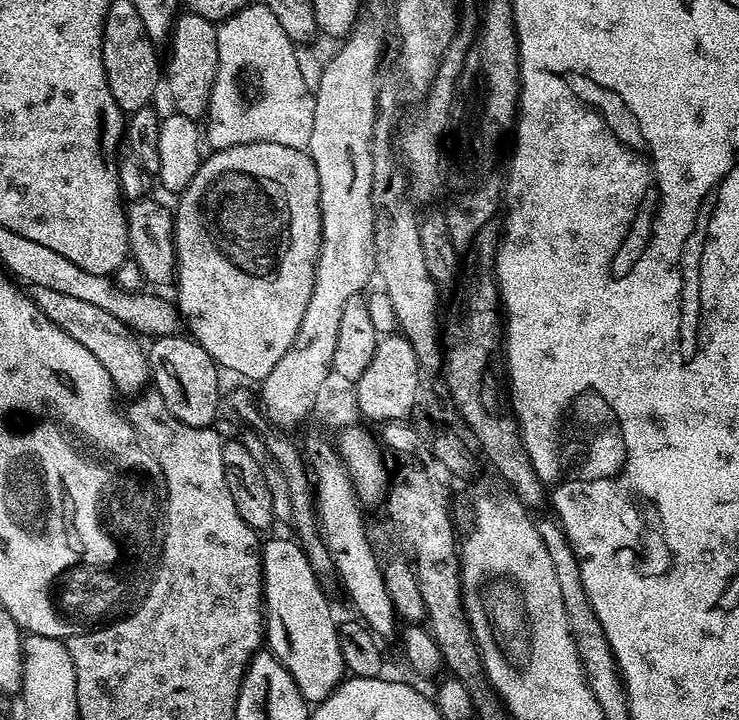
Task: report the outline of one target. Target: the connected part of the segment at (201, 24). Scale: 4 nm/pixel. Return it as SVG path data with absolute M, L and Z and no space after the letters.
M181 11L172 25L172 35L166 56L166 88L172 95L172 104L177 113L199 121L208 111L208 99L218 70L217 25L202 18L197 12Z

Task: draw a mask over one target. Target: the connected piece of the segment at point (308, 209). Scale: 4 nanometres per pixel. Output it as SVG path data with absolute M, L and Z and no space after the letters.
M274 142L261 144L239 144L233 148L221 148L205 155L200 161L194 178L183 185L180 201L174 204L174 223L176 226L176 274L174 277L174 303L182 317L183 323L188 324L187 331L192 339L204 347L221 369L229 368L248 380L259 382L278 366L282 354L290 350L290 342L294 342L294 334L298 334L298 326L302 326L302 313L310 302L310 290L314 288L314 270L320 253L320 183L318 170L307 151L302 148L278 146Z

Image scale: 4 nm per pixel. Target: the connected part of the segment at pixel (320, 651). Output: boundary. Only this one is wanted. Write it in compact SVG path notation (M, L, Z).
M295 539L263 541L260 561L264 564L264 638L267 651L273 652L286 666L290 678L298 686L304 700L317 704L325 700L343 680L345 666L339 648L338 624L332 616L330 604L320 588L320 580Z

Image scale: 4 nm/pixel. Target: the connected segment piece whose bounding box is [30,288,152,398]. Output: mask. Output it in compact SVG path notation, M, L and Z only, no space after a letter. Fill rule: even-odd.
M32 288L30 295L42 314L54 322L54 326L70 334L74 342L82 342L82 346L86 346L86 350L90 350L90 354L94 354L102 366L106 366L106 374L110 374L110 382L121 397L135 398L149 387L152 371L148 365L145 345L140 345L141 337L128 325L114 318L114 314L106 314L106 310L101 310L90 302L81 302L79 298L69 298L59 290Z

